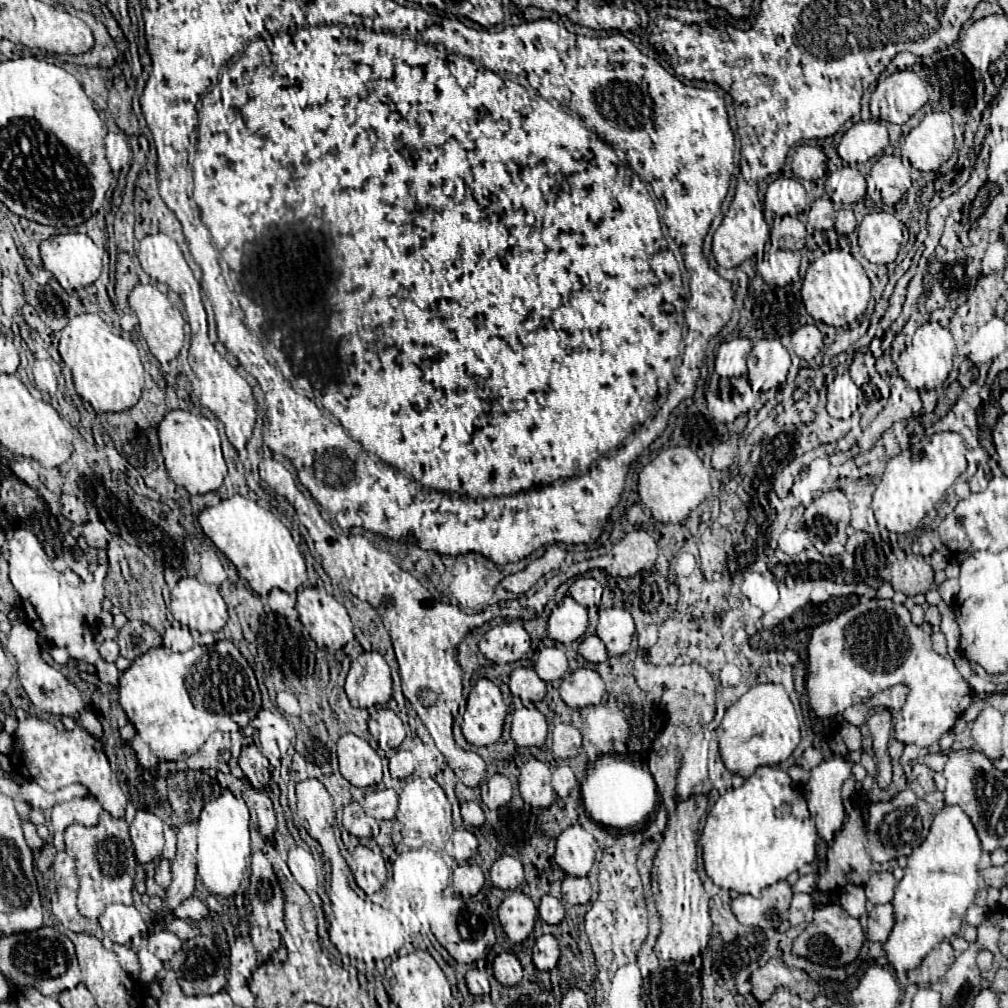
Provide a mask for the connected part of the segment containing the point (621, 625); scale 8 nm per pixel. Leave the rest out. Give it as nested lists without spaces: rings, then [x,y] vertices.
[[[603,609],[599,613],[599,623],[597,623],[597,635],[605,643],[607,653],[613,655],[623,655],[627,653],[631,639],[635,633],[633,617],[625,609]]]

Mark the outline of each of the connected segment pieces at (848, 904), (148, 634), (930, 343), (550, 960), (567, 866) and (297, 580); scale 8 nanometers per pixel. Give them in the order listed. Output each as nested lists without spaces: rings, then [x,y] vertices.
[[[853,883],[845,885],[843,891],[841,891],[841,895],[839,895],[839,901],[841,901],[841,907],[851,917],[859,919],[867,911],[867,897],[865,897],[863,887],[859,887],[859,885],[853,885]]]
[[[129,621],[119,631],[117,643],[121,647],[121,655],[133,661],[139,655],[147,653],[149,649],[161,647],[161,635],[143,621]]]
[[[929,321],[915,331],[911,345],[907,345],[907,349],[897,359],[897,369],[911,389],[917,389],[917,391],[935,389],[945,383],[953,365],[953,355],[955,355],[955,341],[949,329],[943,329],[939,323]]]
[[[543,935],[533,947],[533,963],[539,971],[551,971],[559,961],[559,943],[553,935]]]
[[[571,825],[557,839],[555,861],[569,877],[587,877],[597,853],[595,837],[581,825]]]
[[[241,495],[227,497],[217,507],[201,511],[199,525],[215,547],[237,567],[237,573],[257,595],[265,597],[271,589],[295,593],[307,581],[305,559],[299,553],[289,529],[271,511],[259,507],[255,501]]]

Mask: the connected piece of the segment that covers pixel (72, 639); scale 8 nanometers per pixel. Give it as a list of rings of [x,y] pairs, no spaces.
[[[15,529],[9,541],[9,579],[23,601],[23,607],[31,619],[31,625],[37,631],[41,631],[41,623],[43,623],[47,641],[51,641],[57,647],[67,647],[69,655],[79,661],[85,661],[85,655],[99,653],[91,645],[93,645],[93,637],[95,637],[97,621],[101,613],[101,599],[105,597],[103,587],[85,585],[85,583],[81,583],[79,587],[71,587],[65,581],[65,577],[53,569],[53,563],[43,551],[43,545],[37,541],[37,537],[29,529]]]

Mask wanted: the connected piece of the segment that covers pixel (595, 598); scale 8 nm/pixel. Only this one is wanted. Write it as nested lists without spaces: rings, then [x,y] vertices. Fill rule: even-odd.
[[[577,577],[571,587],[569,587],[569,593],[571,597],[585,605],[589,609],[589,619],[591,619],[591,631],[597,623],[597,613],[599,613],[599,607],[601,607],[601,583],[595,581],[593,577]]]

